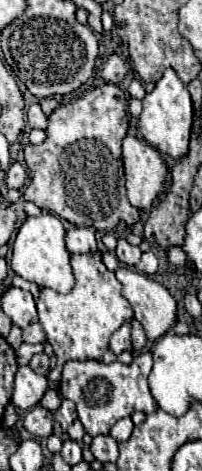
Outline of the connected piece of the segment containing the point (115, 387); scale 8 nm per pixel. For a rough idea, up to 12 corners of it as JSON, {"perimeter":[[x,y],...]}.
{"perimeter":[[149,351],[67,361],[59,393],[91,437],[153,413]]}

